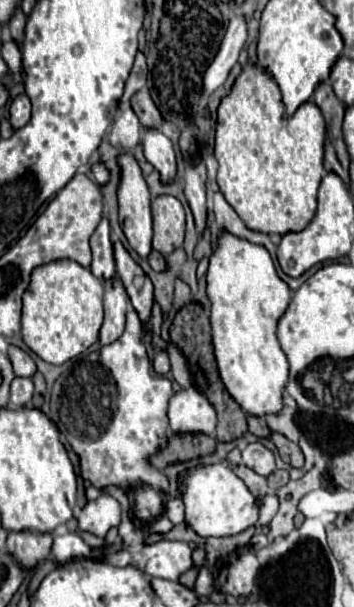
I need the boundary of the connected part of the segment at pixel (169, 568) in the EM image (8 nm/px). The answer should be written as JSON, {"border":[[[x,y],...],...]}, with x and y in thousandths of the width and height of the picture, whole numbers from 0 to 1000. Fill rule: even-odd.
{"border":[[[449,891],[432,898],[410,898],[398,908],[336,908],[297,918],[302,928],[325,934],[387,934],[393,941],[455,951],[477,957],[500,957],[511,944],[545,934],[540,901],[517,891]]]}

